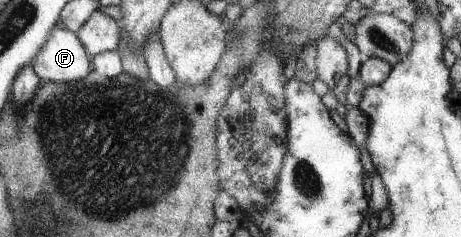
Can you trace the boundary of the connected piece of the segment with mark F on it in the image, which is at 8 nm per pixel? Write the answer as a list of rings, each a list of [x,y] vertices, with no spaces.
[[[61,25],[55,26],[48,36],[48,42],[32,67],[43,83],[78,81],[93,70],[91,56],[77,33]]]

